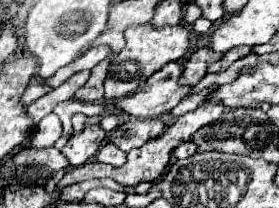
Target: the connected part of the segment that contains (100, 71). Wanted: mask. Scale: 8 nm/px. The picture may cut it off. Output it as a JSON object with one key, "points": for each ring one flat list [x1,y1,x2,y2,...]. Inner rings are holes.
{"points":[[103,60,91,70,91,78,87,80,87,84,75,92,77,100,83,100,83,102,103,100,103,80,107,76,107,66,109,66,109,60]]}

